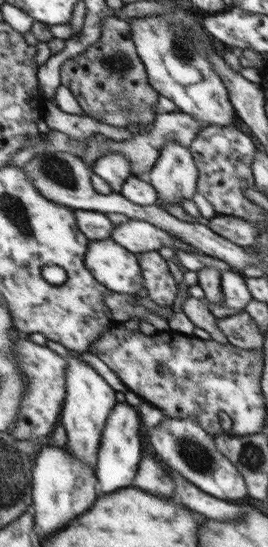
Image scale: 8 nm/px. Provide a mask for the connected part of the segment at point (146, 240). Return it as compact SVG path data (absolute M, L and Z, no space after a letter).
M138 219L116 224L111 231L111 238L135 254L143 251L158 252L161 247L170 247L173 250L196 251L194 246L170 235L167 231L157 228L149 221Z

